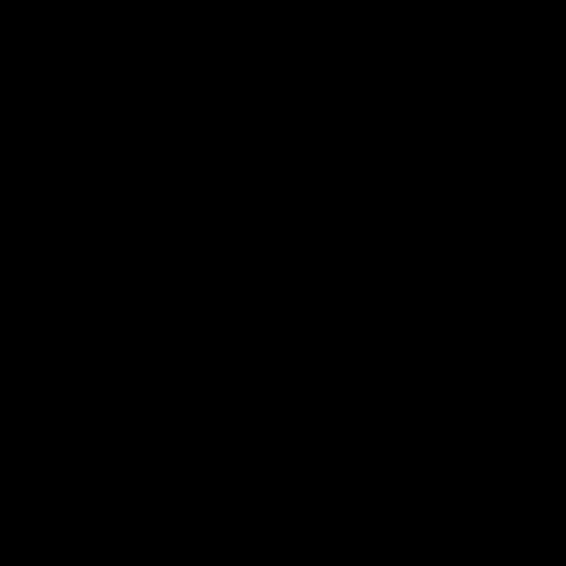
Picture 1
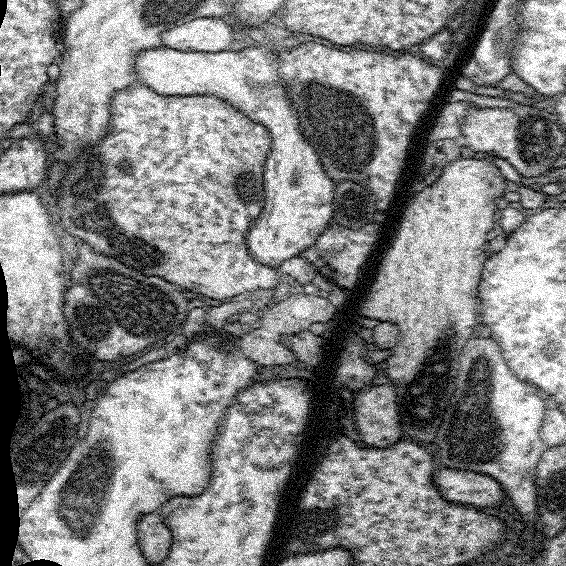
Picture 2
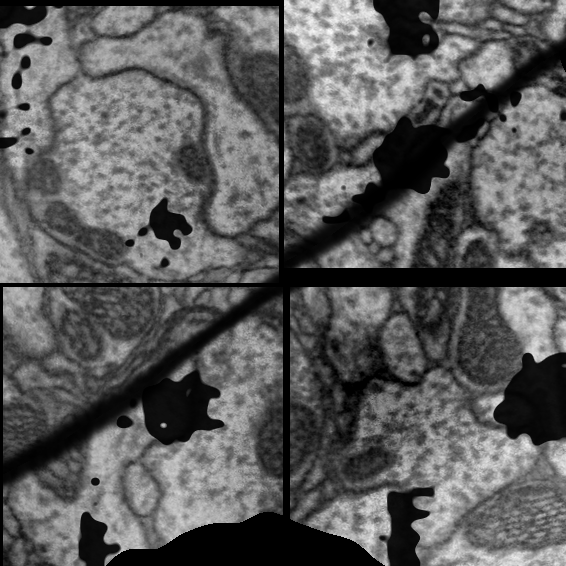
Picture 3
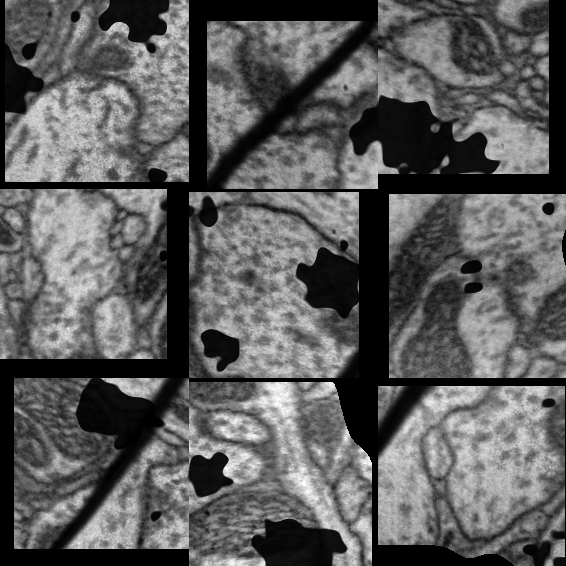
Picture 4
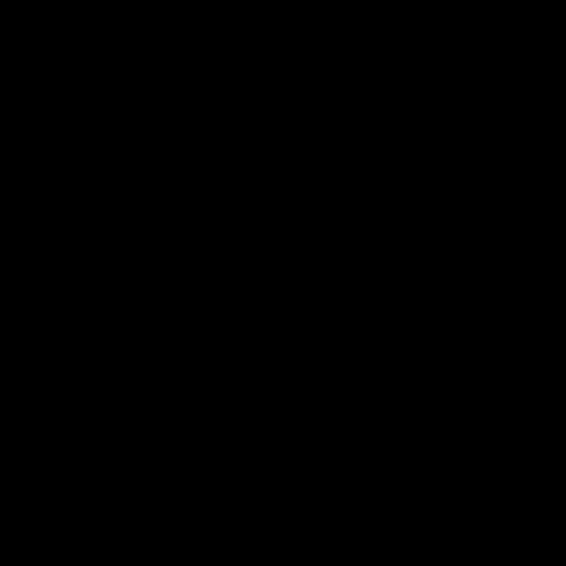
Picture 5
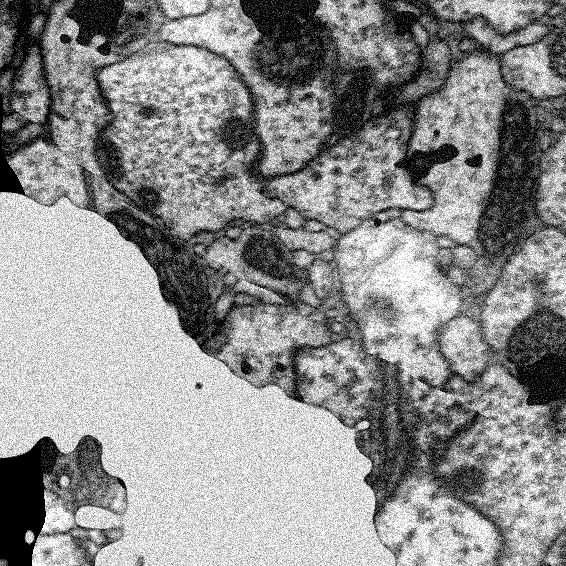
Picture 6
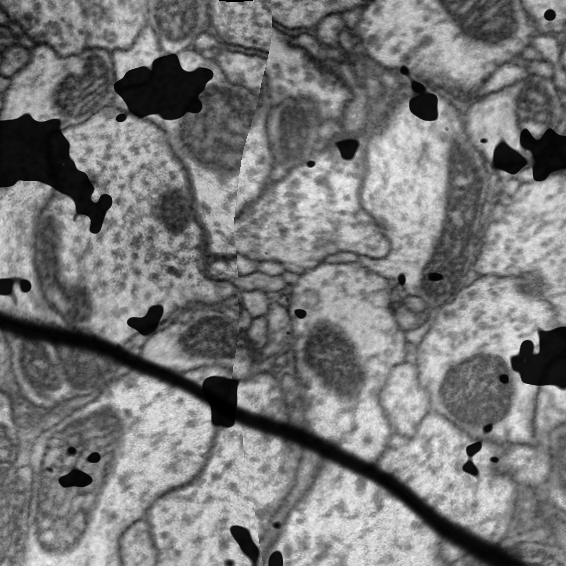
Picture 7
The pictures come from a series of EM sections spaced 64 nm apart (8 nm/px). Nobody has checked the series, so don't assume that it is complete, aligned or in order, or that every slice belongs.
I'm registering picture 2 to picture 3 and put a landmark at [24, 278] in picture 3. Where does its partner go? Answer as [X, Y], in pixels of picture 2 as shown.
[51, 268]

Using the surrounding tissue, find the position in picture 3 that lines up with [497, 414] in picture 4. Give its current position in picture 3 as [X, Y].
[207, 442]

